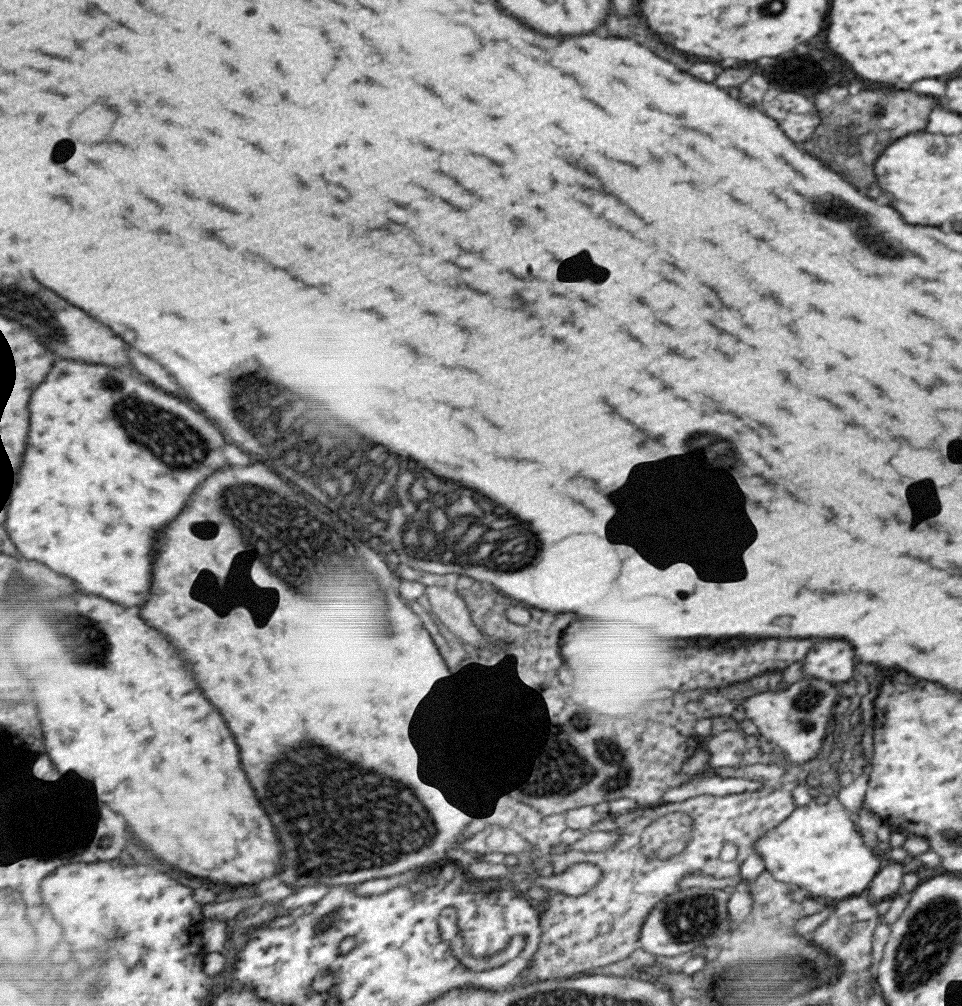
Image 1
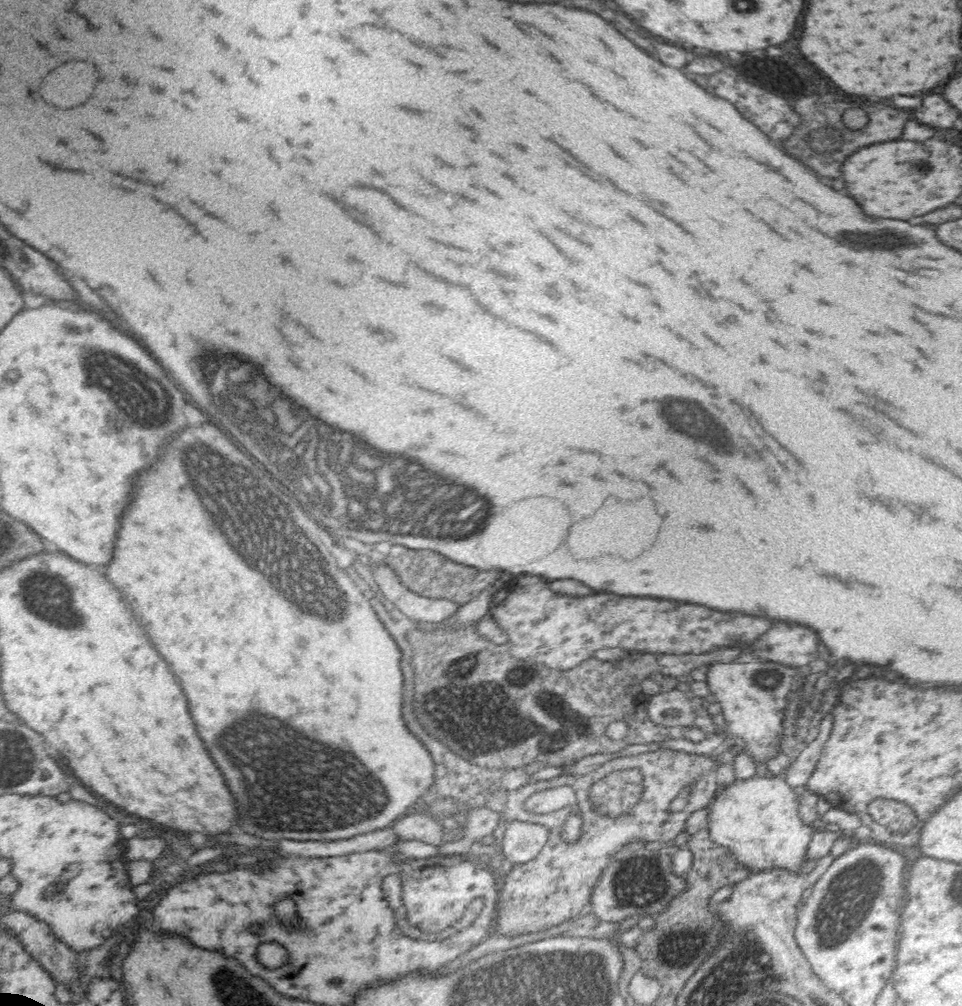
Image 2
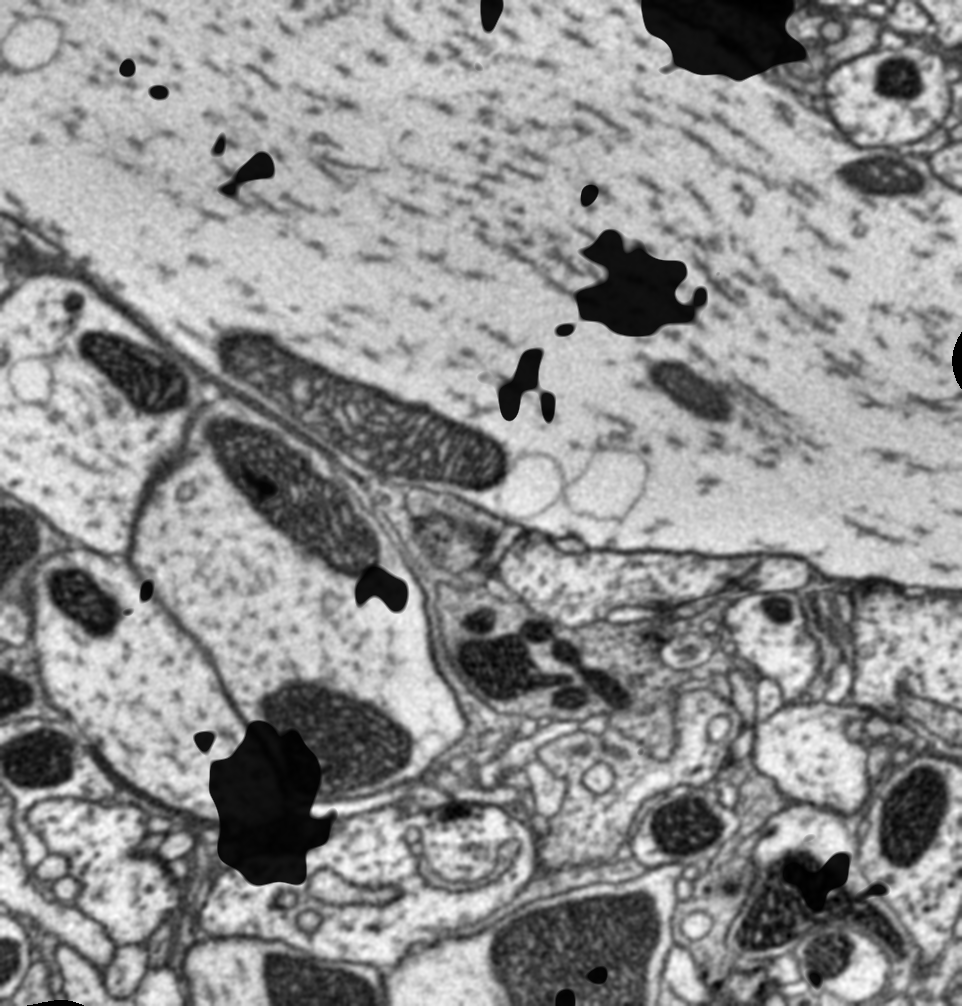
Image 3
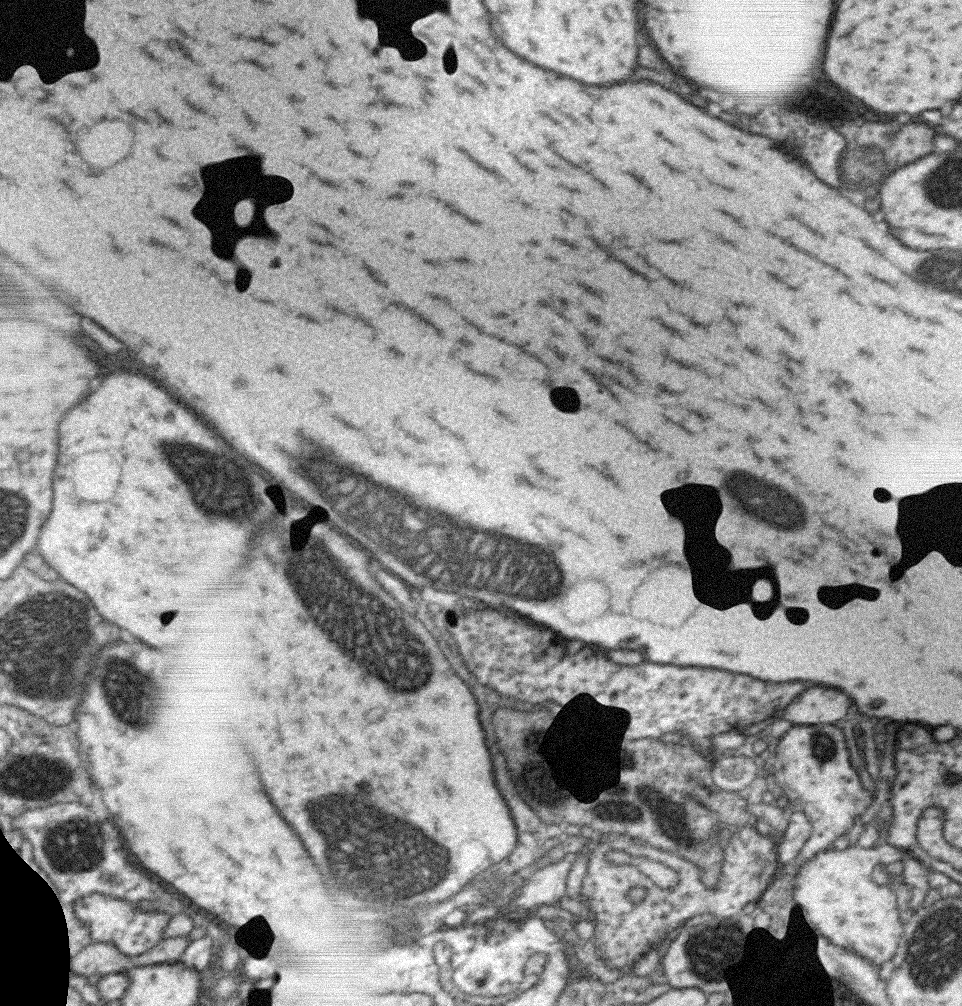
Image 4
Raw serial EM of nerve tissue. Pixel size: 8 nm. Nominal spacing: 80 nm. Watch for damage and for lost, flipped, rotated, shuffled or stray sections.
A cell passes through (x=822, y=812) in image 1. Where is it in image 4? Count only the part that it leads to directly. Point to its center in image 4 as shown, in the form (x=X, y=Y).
(x=844, y=904)

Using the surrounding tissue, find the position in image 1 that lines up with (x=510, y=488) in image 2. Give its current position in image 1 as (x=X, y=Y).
(x=560, y=526)

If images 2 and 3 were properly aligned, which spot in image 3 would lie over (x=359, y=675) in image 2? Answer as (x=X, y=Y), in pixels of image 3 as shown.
(x=379, y=618)

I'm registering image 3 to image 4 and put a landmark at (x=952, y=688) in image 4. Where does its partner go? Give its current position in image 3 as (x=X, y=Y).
(x=910, y=558)

